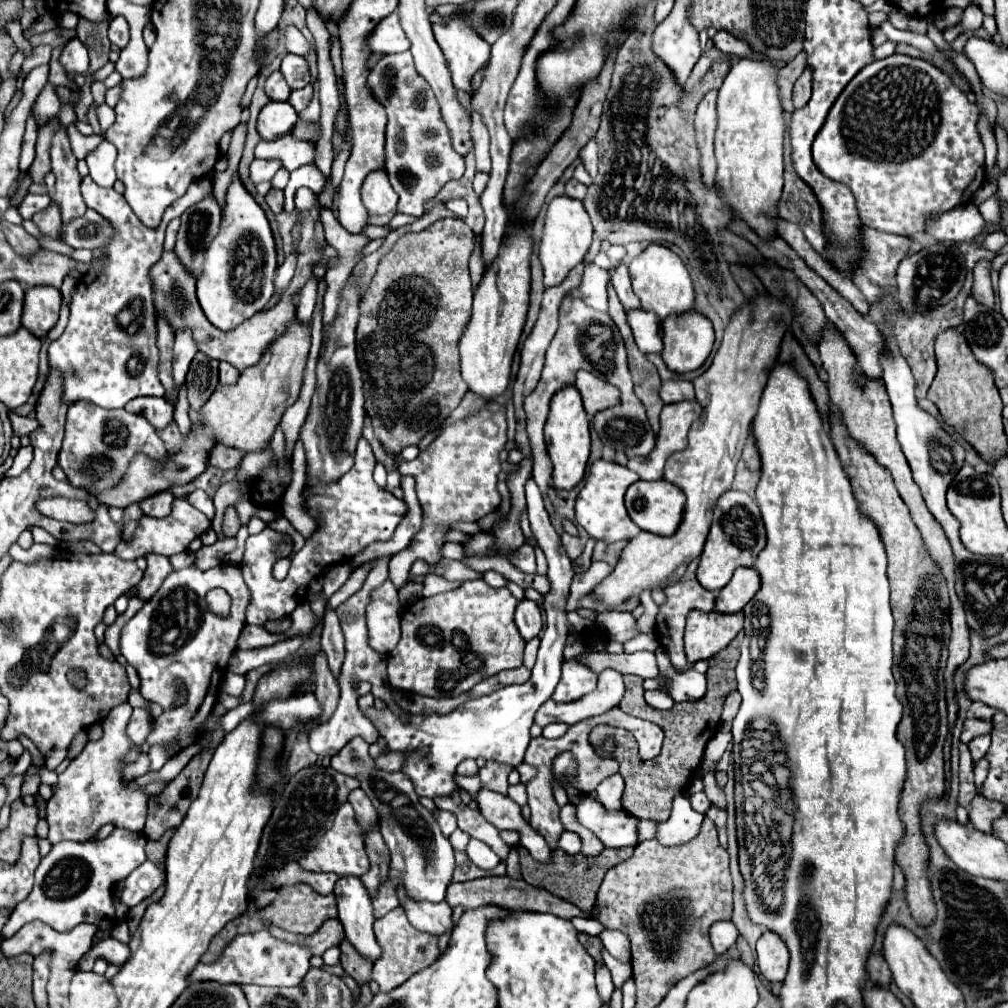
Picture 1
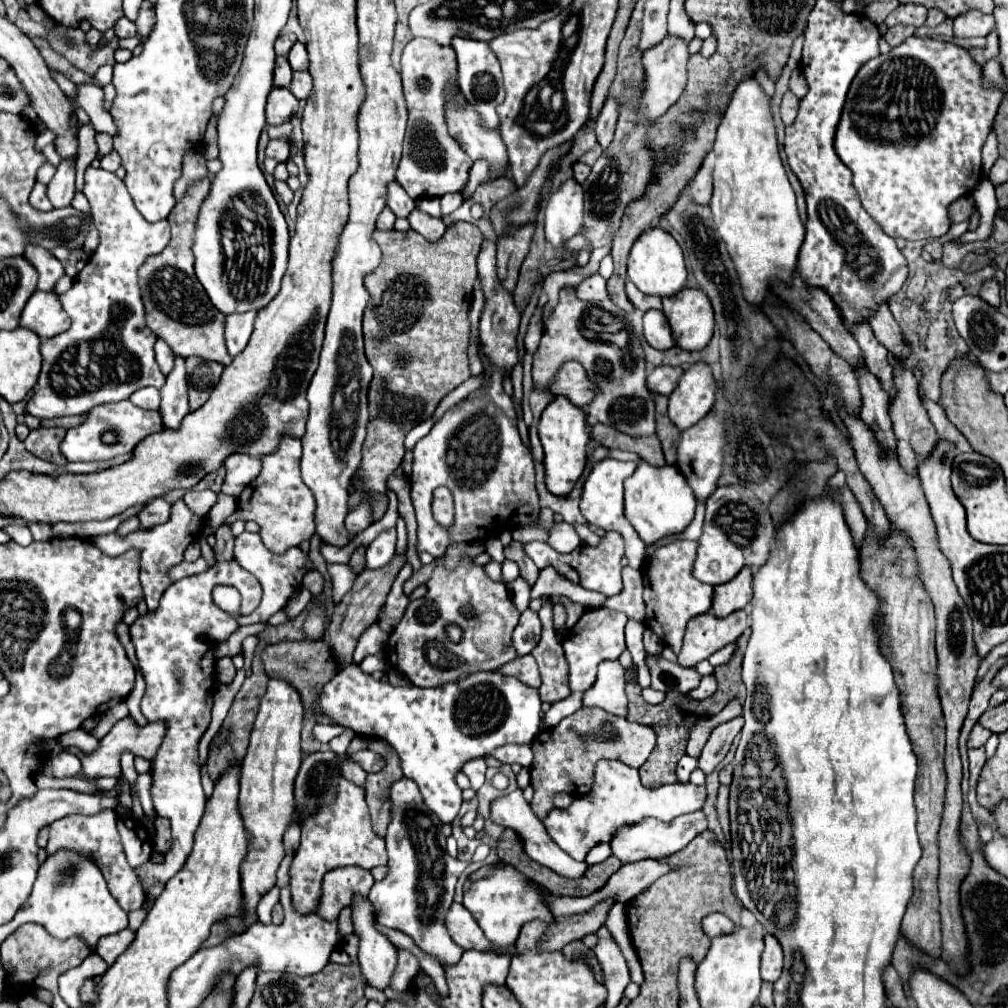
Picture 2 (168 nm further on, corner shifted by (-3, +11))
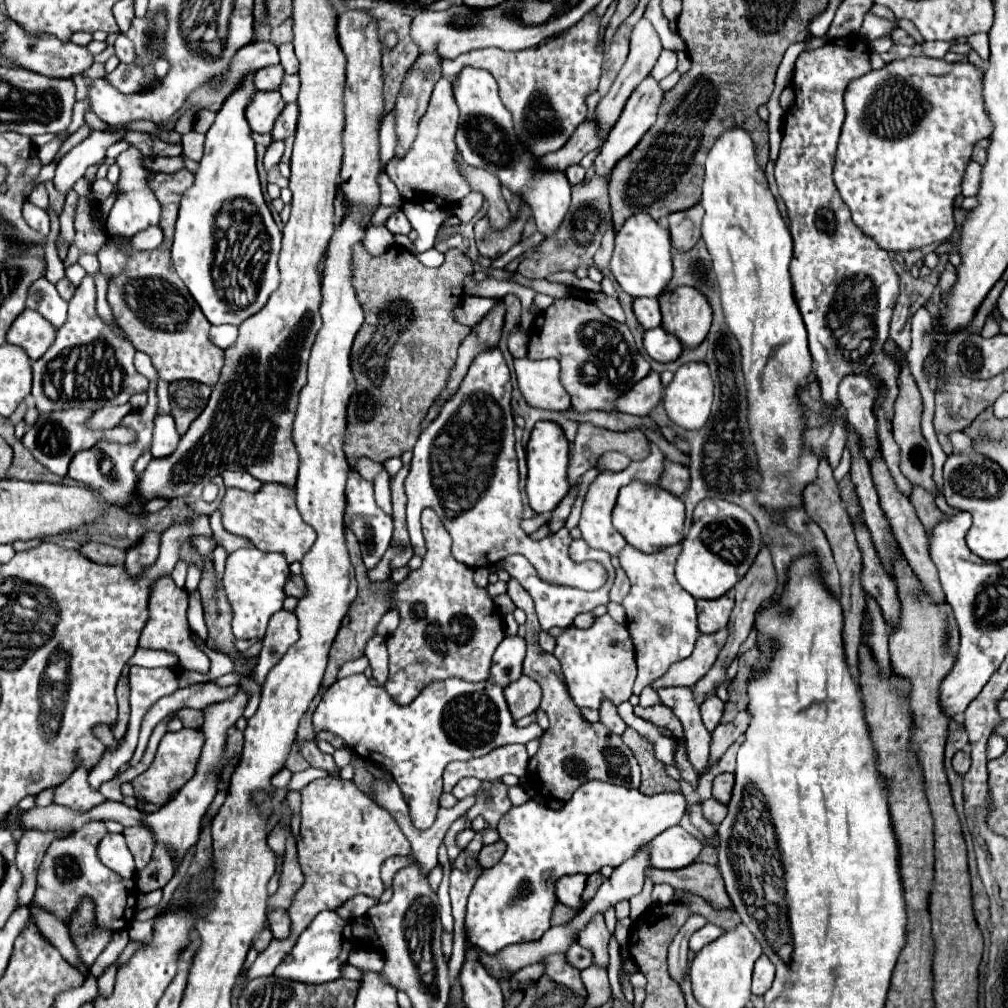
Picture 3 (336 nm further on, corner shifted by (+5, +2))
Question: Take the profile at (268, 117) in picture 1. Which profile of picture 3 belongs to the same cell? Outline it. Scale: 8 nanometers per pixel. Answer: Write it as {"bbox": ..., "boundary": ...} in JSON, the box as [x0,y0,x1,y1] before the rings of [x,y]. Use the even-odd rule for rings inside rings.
{"bbox":[246,91,284,133],"boundary":[[[258,91],[246,107],[246,119],[252,131],[270,133],[276,117],[284,109],[284,99],[278,91]]]}

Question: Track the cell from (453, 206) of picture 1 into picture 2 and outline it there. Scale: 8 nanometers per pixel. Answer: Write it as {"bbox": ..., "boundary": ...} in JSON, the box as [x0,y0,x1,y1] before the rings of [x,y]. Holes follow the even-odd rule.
{"bbox":[460,160,488,198],"boundary":[[[476,160],[476,162],[474,162],[474,166],[472,166],[472,170],[470,170],[470,176],[468,176],[468,182],[464,184],[466,188],[460,190],[460,194],[462,194],[464,198],[466,198],[466,192],[474,192],[474,190],[478,188],[478,184],[488,178],[488,176],[486,176],[486,174],[488,174],[488,166],[486,166],[486,164],[488,164],[486,160],[480,160],[480,162]]]}

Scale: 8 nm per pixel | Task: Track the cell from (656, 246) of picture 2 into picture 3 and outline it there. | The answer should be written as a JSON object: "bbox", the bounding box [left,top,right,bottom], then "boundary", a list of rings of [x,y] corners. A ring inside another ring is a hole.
{"bbox":[610,213,672,297],"boundary":[[[648,213],[628,217],[616,233],[616,247],[610,259],[610,271],[618,285],[632,297],[658,297],[672,279],[670,233],[660,227]]]}

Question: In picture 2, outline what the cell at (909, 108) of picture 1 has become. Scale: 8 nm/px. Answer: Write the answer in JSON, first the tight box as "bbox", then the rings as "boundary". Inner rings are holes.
{"bbox":[834,36,1002,240],"boundary":[[[910,36],[908,40],[904,40],[900,46],[892,48],[888,54],[880,54],[872,60],[868,60],[860,72],[854,76],[846,102],[844,102],[844,110],[836,128],[836,136],[834,136],[834,150],[840,156],[840,160],[852,170],[854,174],[854,186],[860,194],[862,206],[864,210],[882,226],[882,230],[892,236],[892,238],[906,238],[906,240],[924,240],[924,238],[938,238],[944,236],[950,228],[950,220],[948,220],[948,206],[966,196],[972,194],[972,190],[976,188],[976,184],[982,178],[982,162],[980,162],[980,154],[982,154],[982,146],[986,142],[988,130],[992,126],[992,120],[996,116],[998,104],[1002,100],[1002,92],[992,88],[986,90],[982,88],[982,70],[980,66],[970,58],[968,50],[952,44],[952,42],[944,42],[944,40],[934,40],[934,38],[918,38],[918,36]]]}

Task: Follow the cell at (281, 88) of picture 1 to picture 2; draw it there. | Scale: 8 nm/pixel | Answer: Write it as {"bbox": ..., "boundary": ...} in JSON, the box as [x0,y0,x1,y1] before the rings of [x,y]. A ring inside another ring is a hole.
{"bbox":[274,56,292,88],"boundary":[[[278,56],[276,58],[276,68],[274,68],[274,86],[280,86],[280,88],[288,88],[292,82],[292,68],[288,64],[288,58],[284,56]]]}

